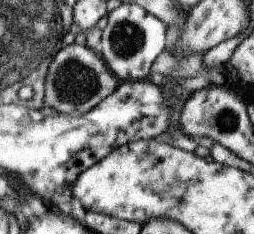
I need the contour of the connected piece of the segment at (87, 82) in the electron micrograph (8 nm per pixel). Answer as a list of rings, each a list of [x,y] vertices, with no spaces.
[[[72,43],[63,47],[53,54],[51,64],[48,68],[46,81],[44,84],[44,106],[55,108],[58,113],[65,113],[74,117],[80,117],[85,112],[90,111],[96,104],[115,92],[120,80],[112,73],[106,62],[99,55],[98,51],[89,48],[87,45]]]

